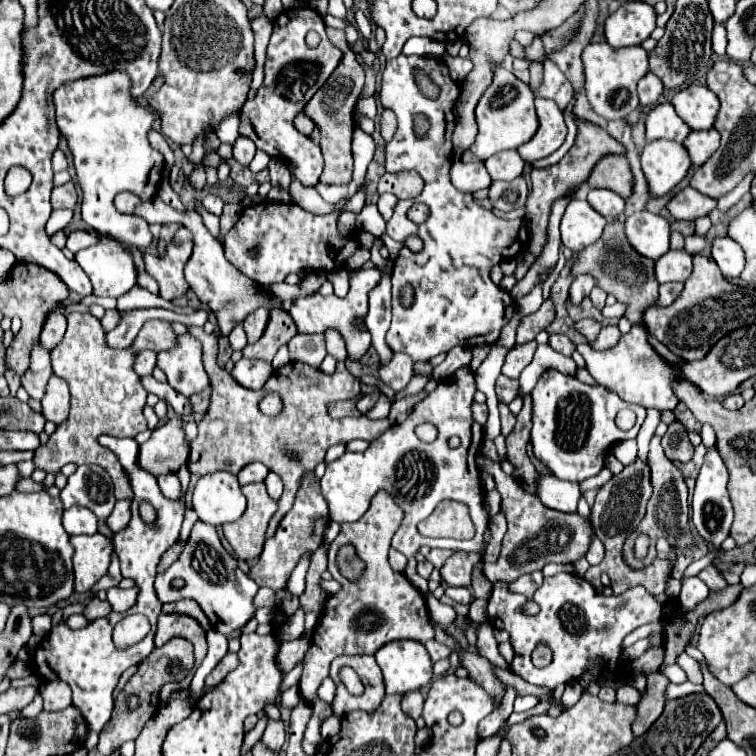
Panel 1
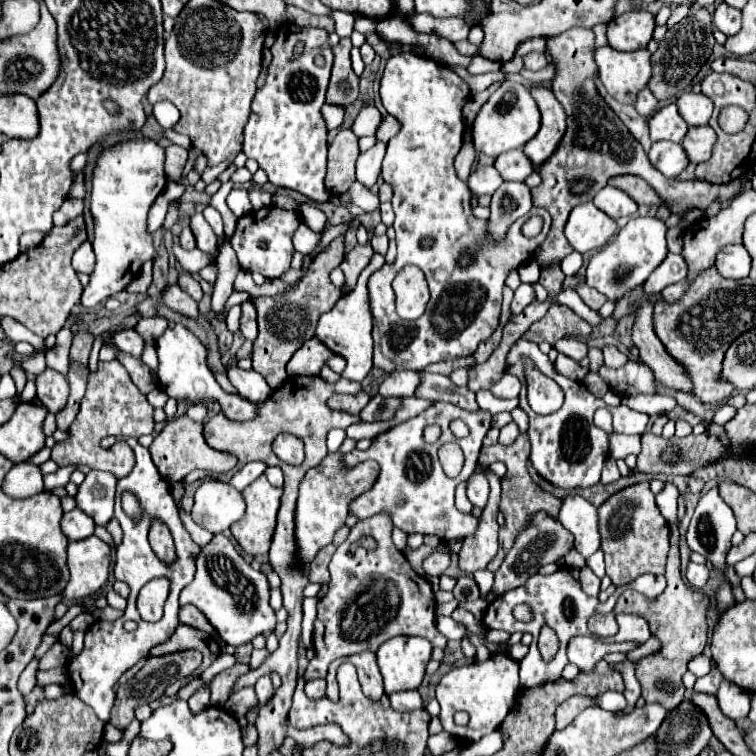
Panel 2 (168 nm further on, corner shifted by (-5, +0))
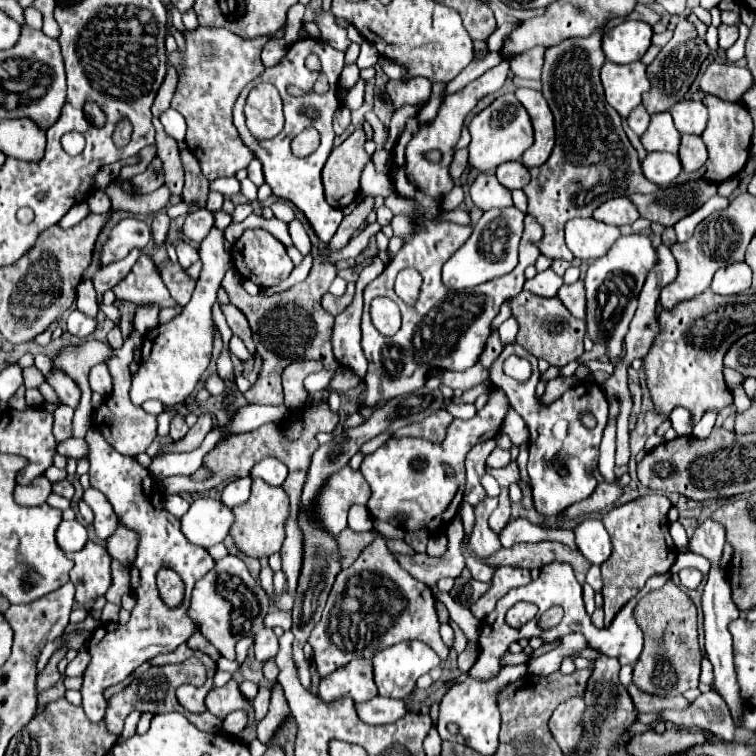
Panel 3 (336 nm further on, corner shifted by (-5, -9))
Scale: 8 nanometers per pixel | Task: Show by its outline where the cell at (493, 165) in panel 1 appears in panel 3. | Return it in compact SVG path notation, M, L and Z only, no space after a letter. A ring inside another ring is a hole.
M515 160L515 162L505 162L497 168L497 178L499 182L509 188L509 190L515 190L515 188L525 188L527 182L529 182L529 170L523 166L521 160Z

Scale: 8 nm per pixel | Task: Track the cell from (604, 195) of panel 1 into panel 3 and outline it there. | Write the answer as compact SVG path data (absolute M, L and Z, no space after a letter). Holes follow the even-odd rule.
M619 196L619 198L611 198L609 202L601 204L595 212L593 218L605 224L615 224L615 226L623 226L623 224L633 224L639 218L637 208L631 204L629 198Z

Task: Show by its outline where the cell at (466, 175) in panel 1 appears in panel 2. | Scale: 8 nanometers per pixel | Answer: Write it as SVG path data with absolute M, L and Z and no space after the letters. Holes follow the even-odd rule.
M477 167L471 175L469 175L469 189L473 195L493 195L499 185L503 183L503 177L497 173L495 167Z

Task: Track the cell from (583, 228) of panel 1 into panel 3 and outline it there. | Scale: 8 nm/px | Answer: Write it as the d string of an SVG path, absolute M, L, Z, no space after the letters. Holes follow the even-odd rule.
M573 218L565 226L565 242L579 260L595 260L621 236L617 226L609 226L595 218Z

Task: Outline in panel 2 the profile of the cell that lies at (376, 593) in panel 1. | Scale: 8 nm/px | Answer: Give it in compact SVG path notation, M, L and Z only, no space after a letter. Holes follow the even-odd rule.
M385 513L363 519L351 529L347 541L333 555L331 565L329 565L329 571L331 571L329 589L317 605L317 619L315 619L315 629L313 629L315 659L309 661L309 667L305 671L305 681L317 679L317 677L325 679L327 667L331 665L331 661L353 655L353 653L361 653L361 651L377 651L377 647L381 643L385 643L387 639L391 639L395 635L419 635L419 637L429 639L435 647L445 649L447 639L435 627L435 595L433 595L431 583L425 577L417 575L413 571L413 567L409 565L409 561L405 559L405 555L393 545L391 529L393 529L393 523ZM363 535L373 537L377 541L377 549L361 553L355 563L355 559L349 557L349 547Z

